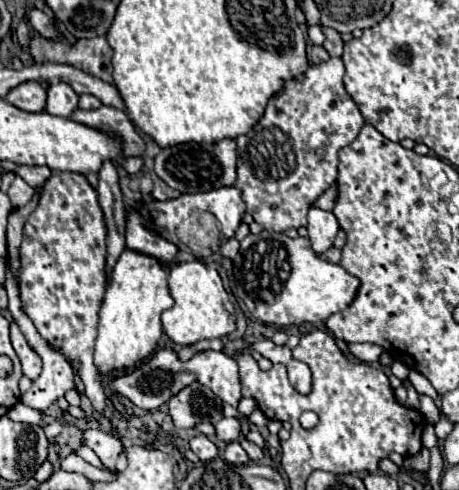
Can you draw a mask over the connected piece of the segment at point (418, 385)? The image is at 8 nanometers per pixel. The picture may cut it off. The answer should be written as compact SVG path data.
M412 371L412 373L408 375L408 379L412 381L412 385L414 385L414 389L416 389L418 393L424 393L424 395L428 395L428 397L432 397L432 399L438 399L436 389L430 385L430 381L428 381L428 379L426 379L422 373Z

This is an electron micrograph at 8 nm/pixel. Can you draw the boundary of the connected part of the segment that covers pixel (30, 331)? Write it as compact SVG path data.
M4 255L4 263L6 263L6 291L8 291L8 299L10 299L10 307L8 307L8 311L10 311L12 317L16 319L16 323L18 323L20 331L24 333L28 345L30 345L30 347L40 355L40 359L42 359L42 373L40 373L40 377L34 379L30 391L24 393L20 401L26 403L26 405L30 405L30 407L34 407L34 409L38 409L38 411L46 411L56 399L64 397L66 391L74 389L74 371L72 371L72 367L64 361L64 357L62 357L58 351L54 351L54 349L48 347L48 343L46 343L46 341L38 335L38 331L34 329L34 323L30 321L30 317L26 317L26 313L22 311L22 307L20 307L20 295L18 295L18 285L16 285L14 273L12 273L12 269L10 269L8 255Z

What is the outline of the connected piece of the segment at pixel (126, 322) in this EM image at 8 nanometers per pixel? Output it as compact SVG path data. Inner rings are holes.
M124 249L112 269L100 311L100 327L94 353L94 363L98 365L100 375L108 375L114 369L134 367L138 361L142 361L142 357L148 357L162 337L160 315L172 305L174 299L168 289L166 265L150 255Z

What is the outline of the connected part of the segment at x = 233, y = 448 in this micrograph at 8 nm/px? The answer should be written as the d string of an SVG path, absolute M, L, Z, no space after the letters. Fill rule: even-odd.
M240 441L228 443L228 447L226 447L226 451L224 451L224 459L226 459L226 463L230 463L230 465L246 465L246 463L250 461L250 457L248 457L246 451L242 449Z

